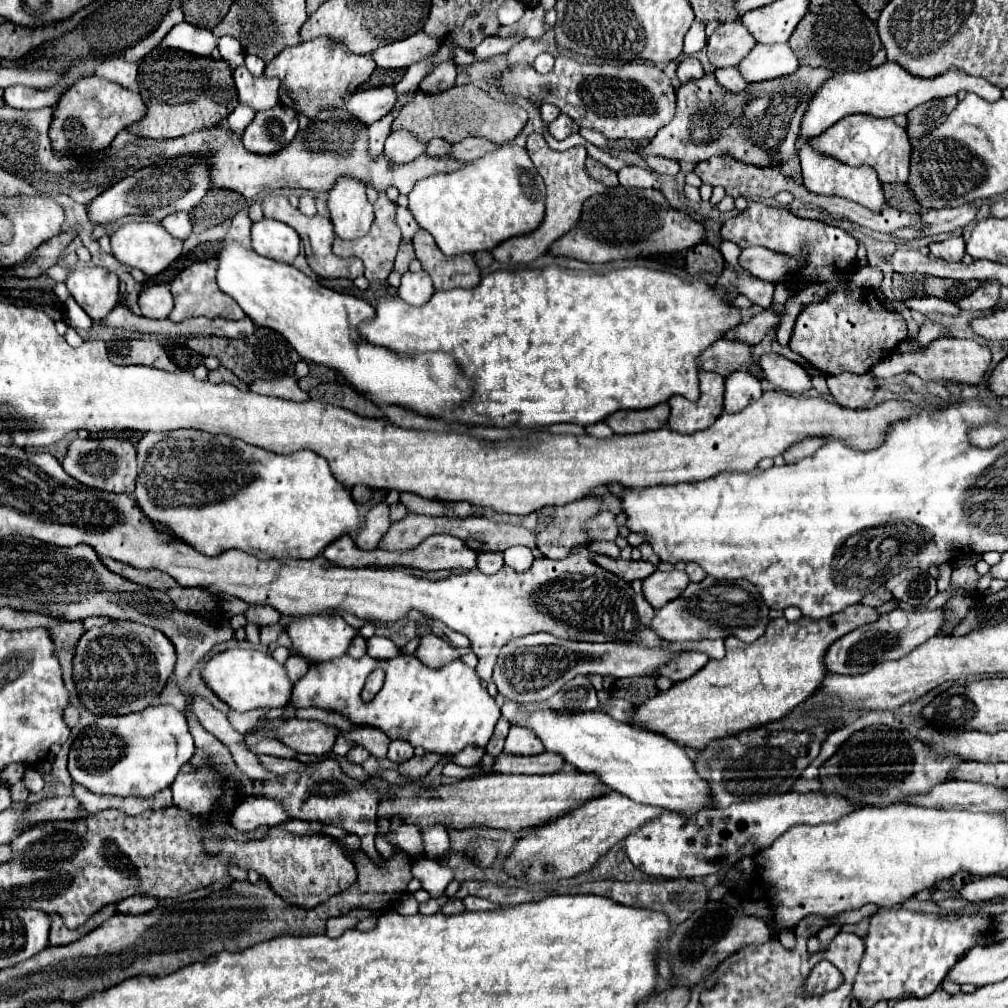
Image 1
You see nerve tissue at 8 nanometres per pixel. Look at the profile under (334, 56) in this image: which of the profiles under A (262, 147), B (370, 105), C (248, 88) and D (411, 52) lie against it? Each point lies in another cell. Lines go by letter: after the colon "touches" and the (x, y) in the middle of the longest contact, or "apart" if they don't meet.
A: touches (290, 107)
B: touches (349, 97)
C: touches (278, 87)
D: touches (373, 60)

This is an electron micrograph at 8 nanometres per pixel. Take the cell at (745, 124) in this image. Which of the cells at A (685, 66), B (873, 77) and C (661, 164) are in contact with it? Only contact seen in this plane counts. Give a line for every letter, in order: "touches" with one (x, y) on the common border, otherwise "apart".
A: touches (694, 79)
B: touches (811, 98)
C: touches (666, 158)

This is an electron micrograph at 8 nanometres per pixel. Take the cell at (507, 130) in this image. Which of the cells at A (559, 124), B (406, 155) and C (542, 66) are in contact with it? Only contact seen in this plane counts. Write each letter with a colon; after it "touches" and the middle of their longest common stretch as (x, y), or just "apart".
A: apart
B: touches (411, 133)
C: apart

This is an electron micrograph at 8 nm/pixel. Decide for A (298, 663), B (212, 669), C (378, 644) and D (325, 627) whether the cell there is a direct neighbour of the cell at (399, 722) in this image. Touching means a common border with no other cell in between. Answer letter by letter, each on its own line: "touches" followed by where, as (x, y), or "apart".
A: touches (305, 673)
B: touches (291, 692)
C: touches (382, 659)
D: touches (329, 660)

